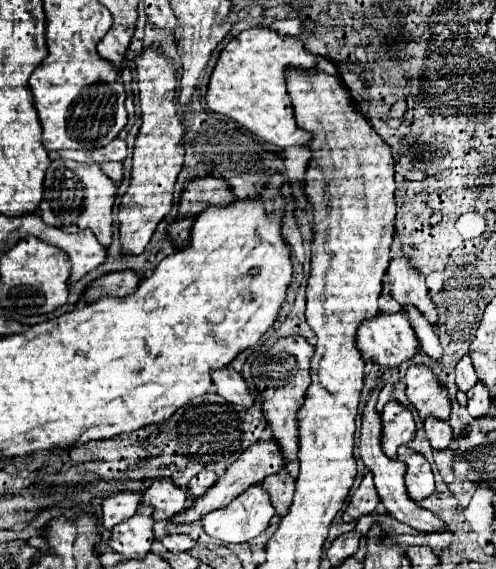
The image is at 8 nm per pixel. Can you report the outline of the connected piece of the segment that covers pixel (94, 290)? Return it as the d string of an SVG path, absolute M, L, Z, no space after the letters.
M115 271L109 275L103 275L95 281L89 283L85 289L85 303L95 303L99 297L109 295L109 297L125 297L131 295L139 285L139 277L133 271Z

